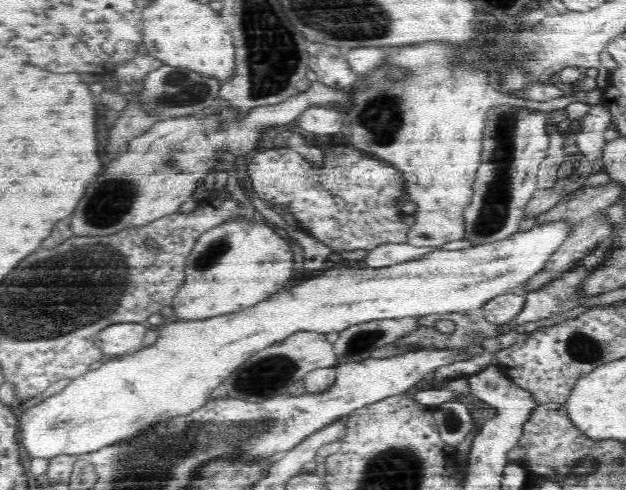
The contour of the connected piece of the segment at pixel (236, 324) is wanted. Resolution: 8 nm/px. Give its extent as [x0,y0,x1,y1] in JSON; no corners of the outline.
[18,221,573,459]

